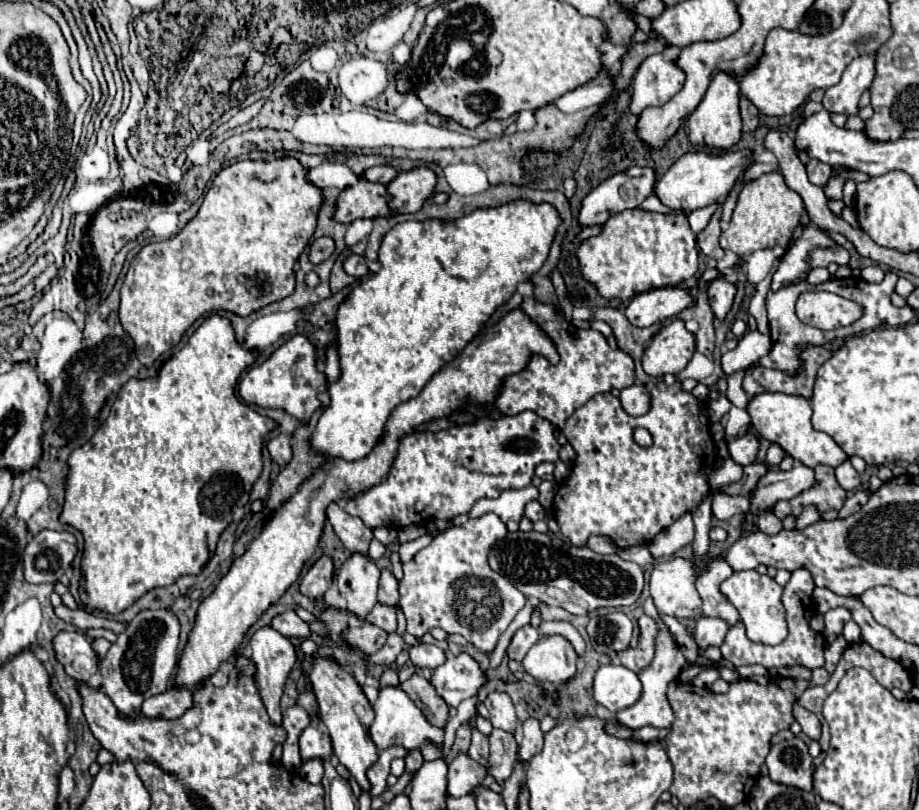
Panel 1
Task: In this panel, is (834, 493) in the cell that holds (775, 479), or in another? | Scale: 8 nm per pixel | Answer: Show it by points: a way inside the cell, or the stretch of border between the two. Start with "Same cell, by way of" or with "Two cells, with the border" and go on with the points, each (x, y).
Two cells, with the border (775, 512), (776, 505), (780, 500), (790, 500), (790, 498), (794, 498), (800, 492), (814, 485), (814, 469)

